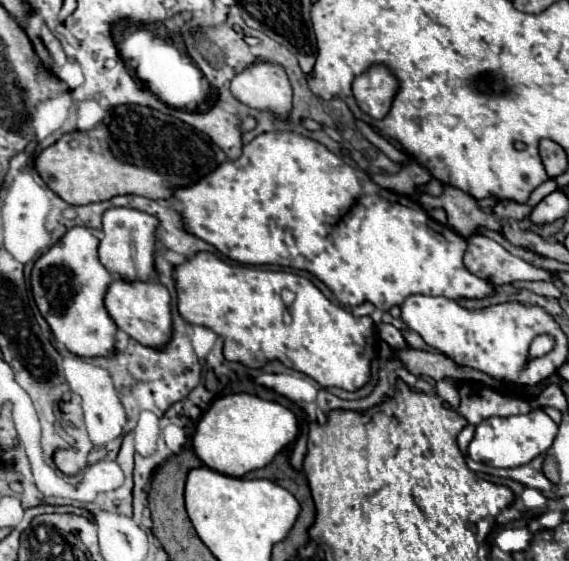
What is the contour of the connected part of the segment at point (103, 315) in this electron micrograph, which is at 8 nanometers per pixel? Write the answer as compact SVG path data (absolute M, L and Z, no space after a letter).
M88 227L68 229L60 241L40 255L30 279L34 301L56 341L80 357L114 353L116 325L104 307L104 293L112 283L112 275L98 261L98 243L98 237Z

